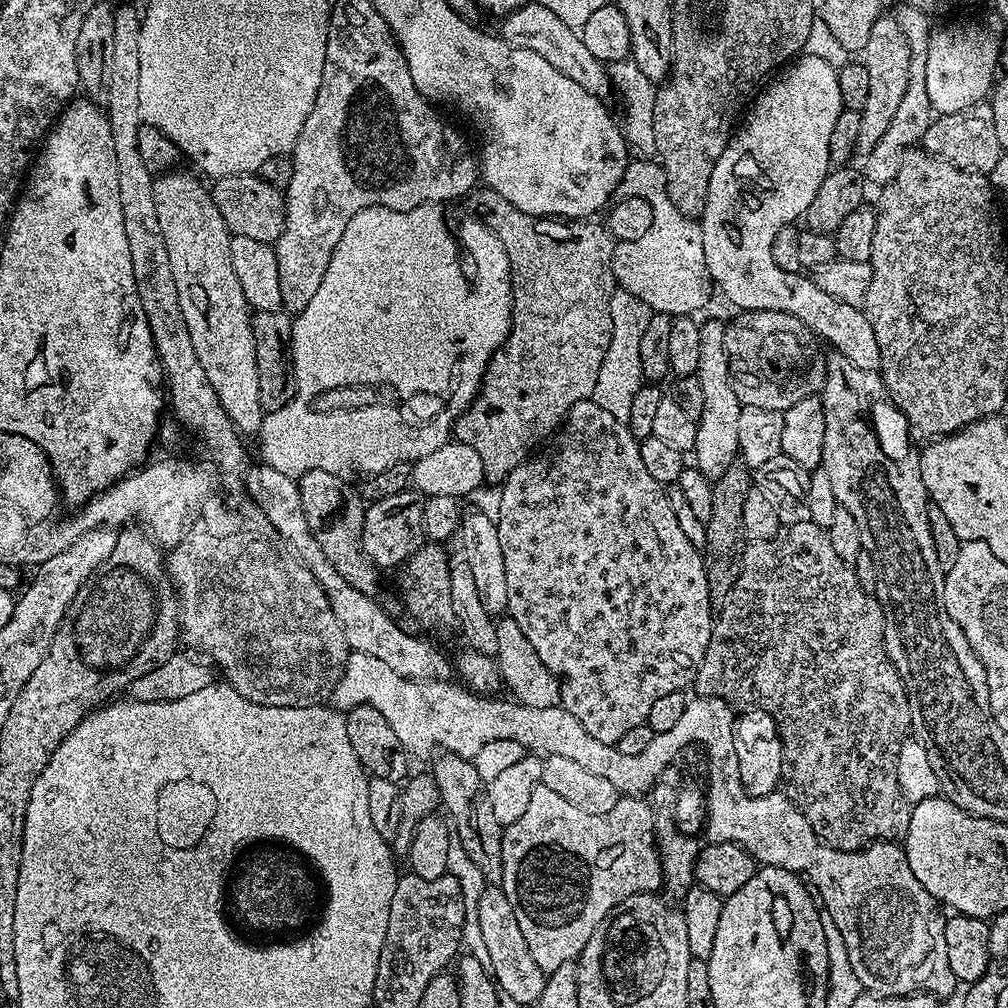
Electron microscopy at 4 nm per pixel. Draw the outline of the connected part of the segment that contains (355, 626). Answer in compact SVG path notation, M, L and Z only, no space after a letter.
M350 582L344 583L344 588L340 592L325 592L326 598L330 602L330 610L334 610L334 618L338 618L339 625L342 626L342 634L346 634L346 642L349 649L353 652L370 654L370 658L378 658L386 662L386 666L393 668L397 674L402 674L402 678L411 678L411 680L448 680L448 668L450 672L450 662L440 654L439 650L431 644L431 639L409 630L407 627L399 628L394 621L388 617L388 612L373 597L362 594L350 586Z

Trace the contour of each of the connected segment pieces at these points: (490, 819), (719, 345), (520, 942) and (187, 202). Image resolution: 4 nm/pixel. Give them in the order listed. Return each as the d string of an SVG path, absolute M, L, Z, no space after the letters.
M441 753L430 768L430 775L434 777L439 788L440 801L445 813L453 824L454 831L474 864L480 868L485 881L490 884L500 883L502 876L502 840L504 826L500 824L491 808L488 784L479 777L476 767L471 760L460 755Z
M708 320L700 324L701 345L699 347L698 366L695 372L698 382L702 382L702 418L696 421L696 450L694 453L694 467L707 478L713 481L722 478L732 464L737 463L740 447L738 446L738 414L741 410L738 394L734 394L734 386L730 378L730 366L726 358L726 338L724 337L725 321Z
M485 887L478 898L478 924L494 966L497 989L516 1004L535 1005L544 989L546 973L540 969L538 962L534 962L534 958L530 958L530 946L526 946L526 938L522 938L518 918L514 918L514 906L510 906L510 898L506 898L503 887Z
M169 170L157 175L152 182L154 211L158 213L158 226L162 226L162 238L166 238L166 251L170 253L174 286L178 286L178 306L182 306L182 318L186 318L186 330L190 330L198 362L202 362L202 370L206 370L206 378L210 378L210 386L214 386L218 402L222 402L222 410L226 410L237 432L245 437L255 437L265 427L266 413L262 406L262 393L258 391L258 358L252 333L253 313L246 302L246 294L242 294L238 274L234 274L234 262L230 262L233 235L226 222L222 222L222 214L218 214L218 206L212 201L211 191L207 187L203 188L194 177L180 171Z

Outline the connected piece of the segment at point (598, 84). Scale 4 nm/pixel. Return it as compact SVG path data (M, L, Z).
M530 2L509 12L499 24L498 35L511 48L525 48L538 54L538 58L546 58L546 62L550 62L554 70L566 74L570 82L578 82L578 86L582 86L590 94L607 97L610 81L605 61L594 58L594 54L590 54L586 47L583 35L577 29L566 26L555 11L546 10L539 2Z

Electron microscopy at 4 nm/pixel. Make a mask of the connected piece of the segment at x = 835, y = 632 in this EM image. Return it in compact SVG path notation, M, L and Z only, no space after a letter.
M807 520L785 525L768 541L753 540L745 543L736 585L732 588L731 596L725 600L724 607L719 609L715 617L710 642L702 658L702 666L698 666L694 692L697 696L722 698L727 704L733 706L745 704L743 706L745 709L765 712L774 718L784 747L782 791L806 818L806 822L810 822L814 834L824 844L829 844L832 848L843 852L859 852L869 844L903 841L904 835L910 830L912 808L902 794L902 786L898 786L898 750L902 750L902 742L910 736L912 727L910 702L902 686L902 678L898 670L894 670L894 662L890 662L886 654L882 606L873 593L862 590L862 586L858 586L855 567L838 558L834 546L830 546L830 534L827 528Z

